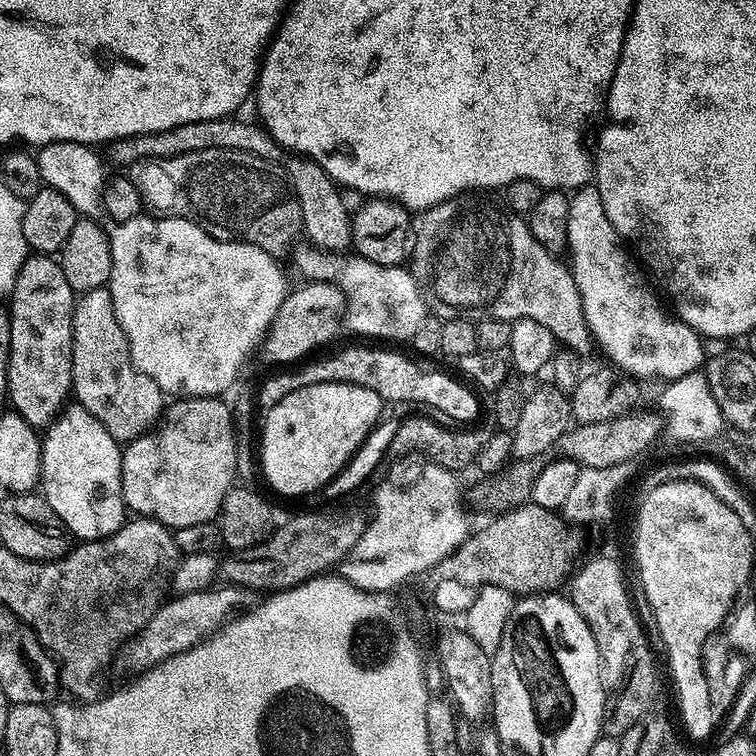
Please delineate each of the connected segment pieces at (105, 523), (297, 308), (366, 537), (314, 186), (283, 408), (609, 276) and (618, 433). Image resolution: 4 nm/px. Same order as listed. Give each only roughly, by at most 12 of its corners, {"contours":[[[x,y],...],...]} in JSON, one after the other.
{"contours":[[[65,407],[43,433],[39,487],[77,541],[126,523],[122,448]],[[338,285],[285,295],[262,352],[292,366],[330,343],[346,320]],[[404,454],[338,574],[420,578],[470,535],[461,477]],[[287,157],[303,235],[323,252],[353,247],[352,217],[335,180]],[[294,390],[263,417],[262,476],[319,493],[381,419],[374,390]],[[595,183],[571,193],[570,271],[599,351],[674,382],[705,341],[660,305]],[[659,411],[576,424],[559,455],[612,470],[640,456],[666,428]]]}

